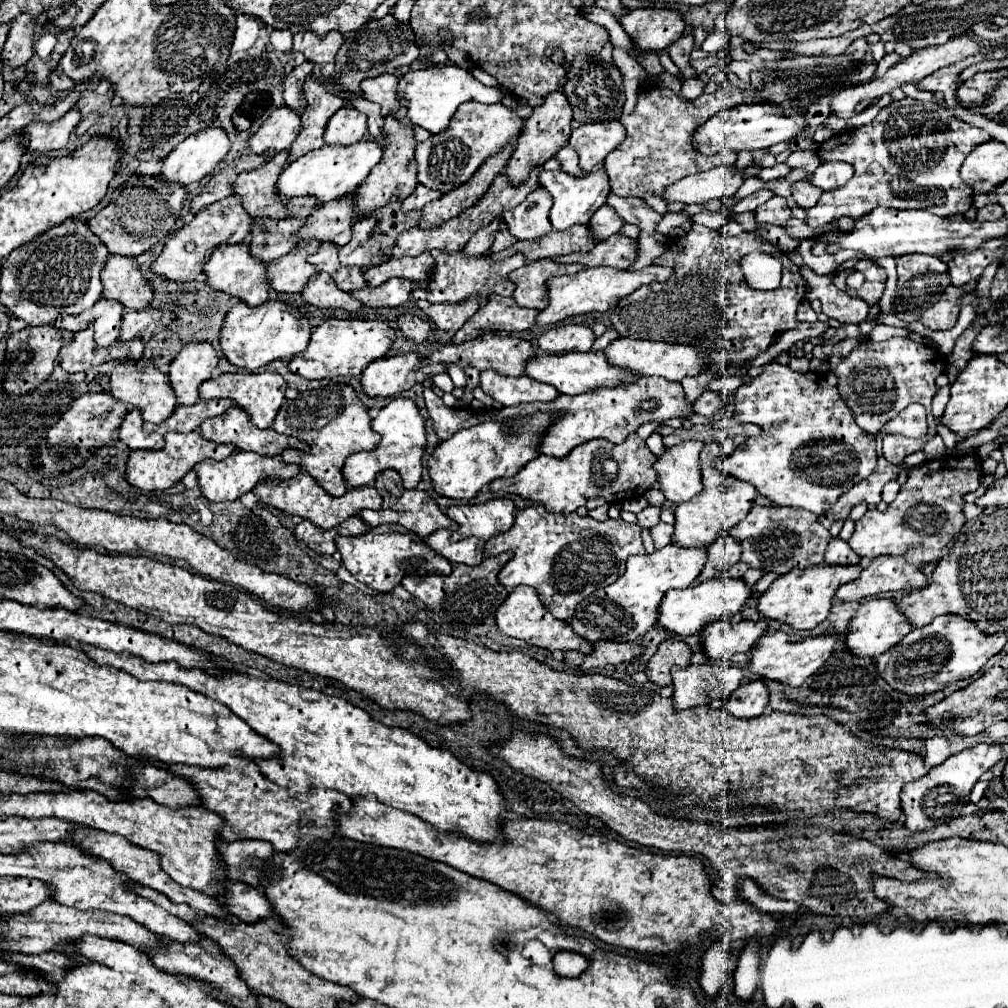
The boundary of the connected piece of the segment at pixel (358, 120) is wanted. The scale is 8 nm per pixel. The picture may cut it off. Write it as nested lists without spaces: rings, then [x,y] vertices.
[[[353,105],[341,107],[327,123],[325,129],[325,143],[339,145],[339,143],[357,143],[367,133],[367,115],[357,111]]]

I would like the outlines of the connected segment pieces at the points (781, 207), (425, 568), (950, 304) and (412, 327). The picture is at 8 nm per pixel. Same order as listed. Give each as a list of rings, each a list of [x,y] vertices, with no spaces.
[[[773,195],[767,203],[757,207],[755,211],[757,223],[773,223],[773,225],[785,225],[785,221],[791,217],[791,207],[787,205],[785,197]]]
[[[389,525],[373,527],[359,537],[337,537],[335,543],[347,571],[355,575],[357,581],[381,593],[391,593],[393,587],[399,585],[405,575],[427,575],[427,573],[451,575],[453,569],[453,565],[445,557],[429,549],[429,545],[421,537],[417,537],[415,533],[393,531]]]
[[[967,283],[965,287],[947,287],[941,295],[941,299],[929,307],[929,311],[923,313],[921,323],[929,329],[951,329],[957,323],[959,317],[959,307],[957,307],[957,299],[961,297],[961,291],[971,291],[977,283]]]
[[[403,315],[403,317],[399,317],[397,325],[399,325],[401,333],[403,333],[407,339],[411,339],[413,343],[423,343],[423,341],[427,341],[429,335],[433,333],[431,323],[425,321],[425,319],[419,319],[417,315]]]

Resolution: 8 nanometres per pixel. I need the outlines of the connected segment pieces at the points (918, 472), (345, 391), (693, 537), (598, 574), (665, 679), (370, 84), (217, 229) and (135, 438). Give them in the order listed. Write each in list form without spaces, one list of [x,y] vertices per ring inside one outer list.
[[[945,455],[923,461],[919,467],[909,471],[897,499],[887,507],[885,513],[869,509],[855,523],[855,533],[849,539],[851,549],[859,557],[867,559],[875,559],[879,555],[903,555],[913,565],[937,561],[943,547],[965,525],[967,519],[963,515],[963,497],[979,487],[981,475],[983,467],[977,455]]]
[[[335,381],[301,391],[295,399],[285,401],[271,427],[311,445],[311,451],[301,461],[301,467],[333,497],[341,497],[347,491],[347,483],[341,475],[345,459],[357,451],[369,451],[381,441],[381,435],[371,429],[369,409],[361,403],[357,391],[351,385],[341,385]]]
[[[707,443],[701,451],[701,473],[703,473],[703,491],[695,495],[693,499],[679,503],[675,509],[675,543],[681,547],[699,547],[699,545],[711,545],[721,531],[729,531],[735,523],[745,519],[749,513],[753,499],[757,495],[755,487],[751,483],[725,477],[717,467],[713,467],[713,459],[719,457],[719,443]]]
[[[531,505],[515,515],[515,523],[509,531],[491,537],[485,545],[487,555],[499,555],[513,551],[513,559],[499,571],[499,583],[507,589],[517,585],[531,585],[537,589],[543,605],[557,619],[571,619],[575,607],[601,587],[617,581],[625,571],[629,555],[643,555],[641,527],[637,523],[625,523],[623,519],[607,519],[603,523],[591,517],[577,517],[577,523],[567,515],[549,513],[541,505]]]
[[[667,639],[659,645],[653,659],[647,663],[645,673],[649,681],[657,685],[671,685],[671,667],[673,665],[689,665],[691,661],[691,647],[679,639]]]
[[[385,73],[385,75],[373,77],[373,79],[367,77],[361,81],[365,99],[379,103],[383,117],[387,117],[389,113],[395,113],[401,107],[399,99],[397,99],[397,83],[399,83],[399,77],[393,73]]]
[[[237,195],[225,197],[223,201],[217,201],[205,209],[201,209],[199,213],[195,213],[195,217],[185,227],[175,231],[167,239],[157,261],[151,263],[151,271],[155,275],[161,275],[161,277],[167,277],[173,281],[197,279],[203,273],[203,265],[209,261],[209,255],[213,253],[213,249],[223,243],[243,241],[249,235],[249,231],[253,229],[253,223],[255,223],[255,219],[241,207],[241,199],[237,199]]]
[[[133,407],[127,413],[127,417],[123,419],[123,423],[119,427],[119,439],[129,449],[161,449],[165,443],[163,435],[143,431],[143,419],[141,419],[141,411],[137,411],[137,407]]]

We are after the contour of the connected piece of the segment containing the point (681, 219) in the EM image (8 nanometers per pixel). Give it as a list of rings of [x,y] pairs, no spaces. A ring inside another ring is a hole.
[[[667,213],[667,215],[663,217],[663,221],[659,223],[657,231],[663,233],[663,235],[669,235],[669,231],[671,231],[673,227],[685,225],[685,223],[689,223],[689,221],[693,221],[691,215],[685,215],[685,213]]]

